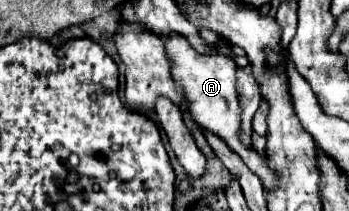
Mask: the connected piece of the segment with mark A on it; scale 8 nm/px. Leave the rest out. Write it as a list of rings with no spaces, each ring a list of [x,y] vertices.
[[[171,33],[167,35],[167,43],[165,43],[165,51],[167,57],[171,61],[171,73],[177,85],[183,87],[185,93],[185,101],[187,101],[187,109],[191,113],[191,117],[199,123],[199,127],[213,131],[215,135],[219,135],[243,161],[245,165],[259,175],[259,179],[263,181],[265,189],[271,189],[277,183],[277,175],[275,171],[269,171],[267,167],[267,157],[259,155],[257,151],[245,147],[239,139],[239,123],[241,123],[241,113],[239,113],[239,99],[237,99],[237,91],[235,91],[235,71],[237,65],[231,57],[221,55],[219,51],[211,51],[211,55],[199,55],[189,43],[187,39],[183,39],[183,35]]]

